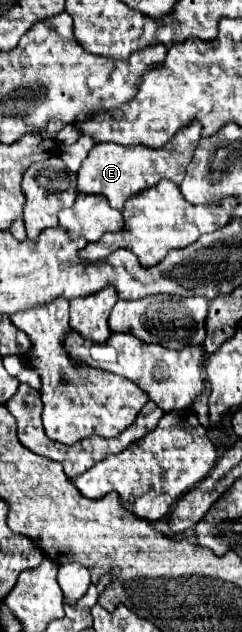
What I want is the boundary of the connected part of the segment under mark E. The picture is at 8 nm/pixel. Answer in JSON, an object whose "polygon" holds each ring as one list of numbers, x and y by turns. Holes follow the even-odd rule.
{"polygon":[[191,122,191,126,185,126,185,130,179,130,179,134,175,134,173,140,159,150,143,146,143,144,135,144,135,146,121,146,121,144,111,144,111,142,97,144,79,168,77,190,83,194,101,194,109,200,109,204,113,208,123,210,127,200,131,200,139,192,155,186,163,178,169,178,175,184,179,184,193,158,199,138,201,138,201,126,197,122],[173,166,177,166,177,168,173,168]]}

